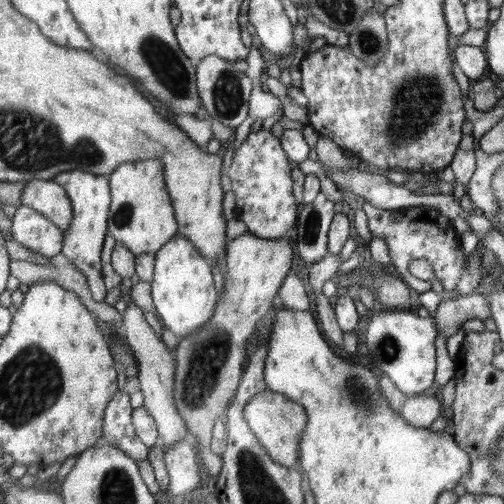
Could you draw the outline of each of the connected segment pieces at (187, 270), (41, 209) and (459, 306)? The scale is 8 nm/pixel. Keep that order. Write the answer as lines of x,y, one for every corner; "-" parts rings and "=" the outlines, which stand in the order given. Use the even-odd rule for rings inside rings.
180,233
172,236
156,252
150,286
156,316
164,329
170,330
179,340
200,331
214,316
219,302
210,263
204,256
200,256
198,248
194,248
194,244
=
30,179
25,184
21,204
34,208
62,232
66,231
72,219
72,204
66,191
51,179
=
476,294
454,297
444,297
436,312
434,312
434,325
437,335
442,335
446,341
454,336
464,322
478,319
486,321
489,316
488,294

